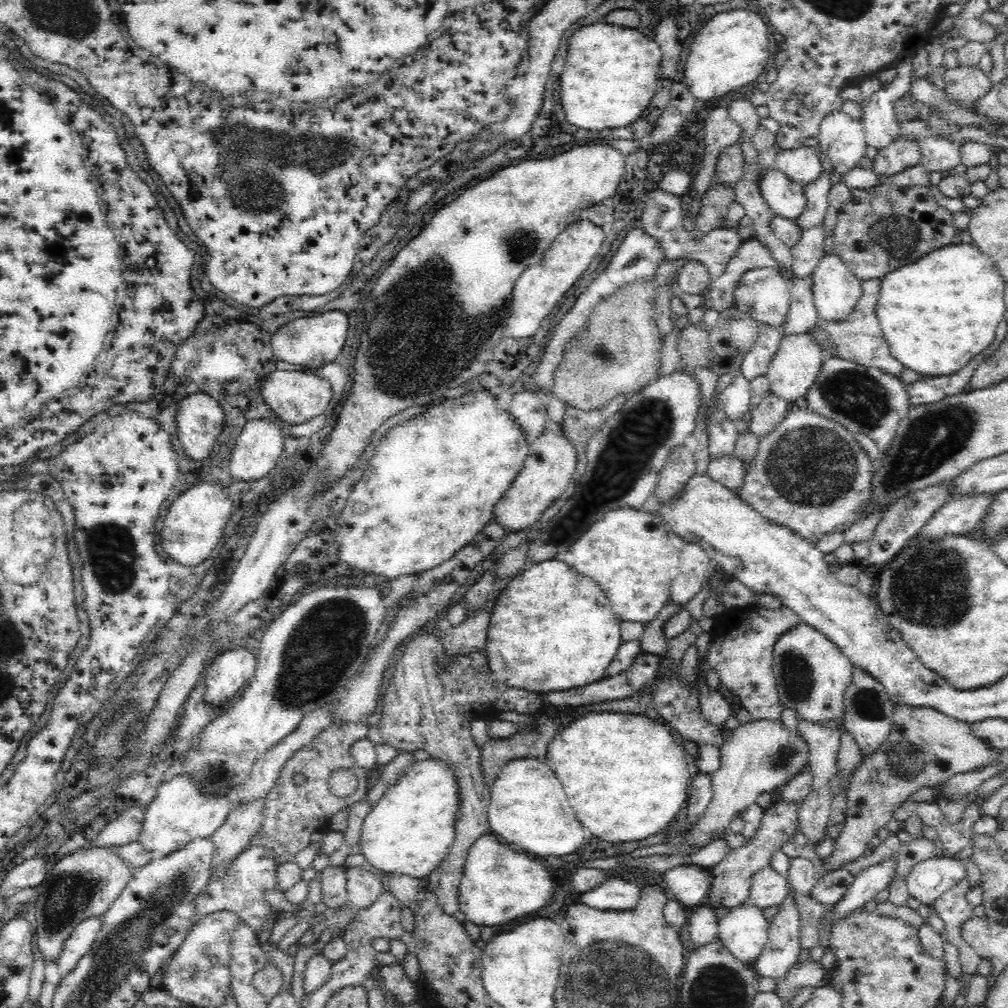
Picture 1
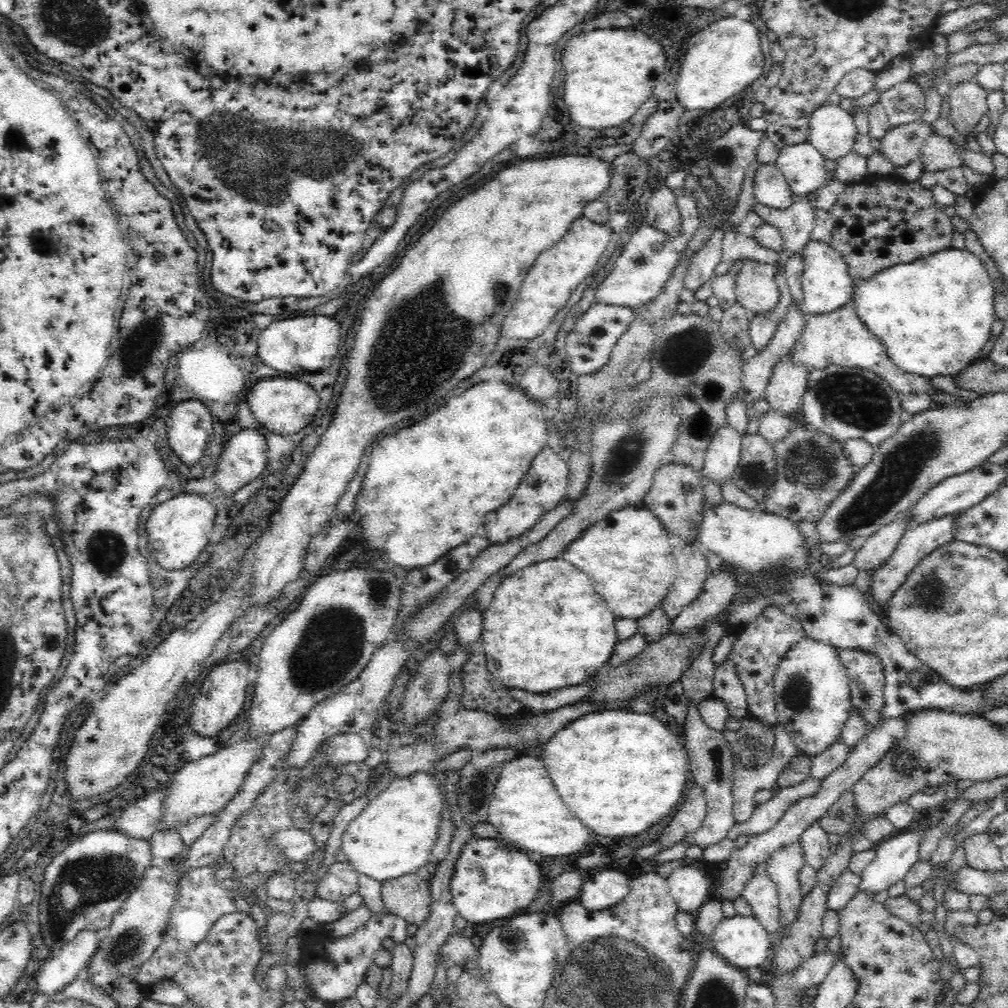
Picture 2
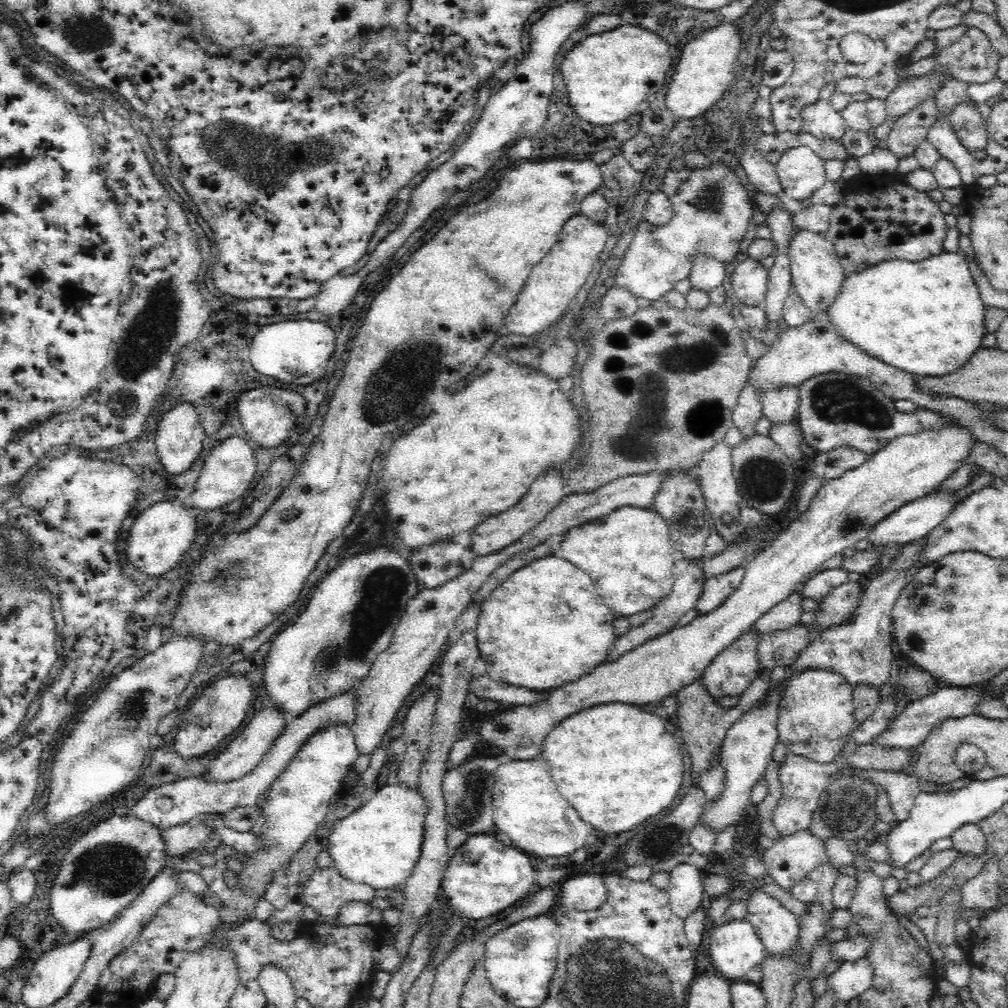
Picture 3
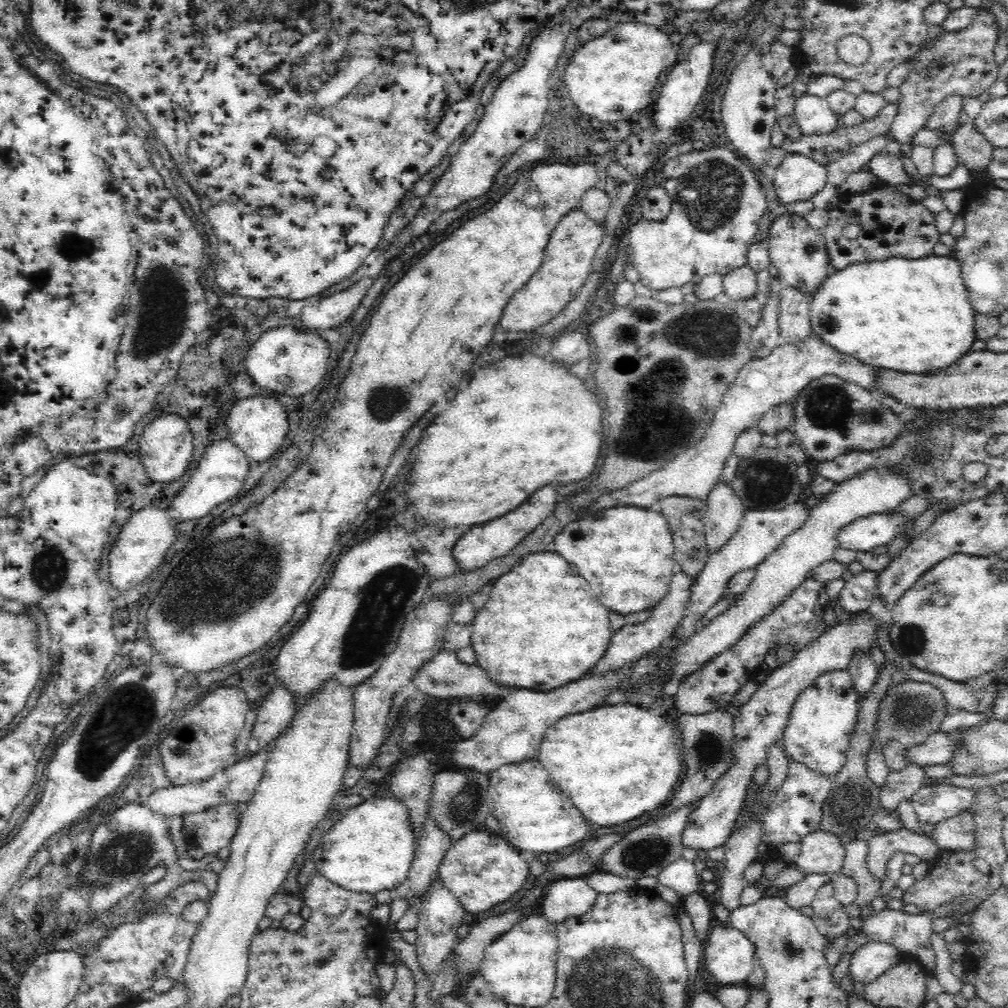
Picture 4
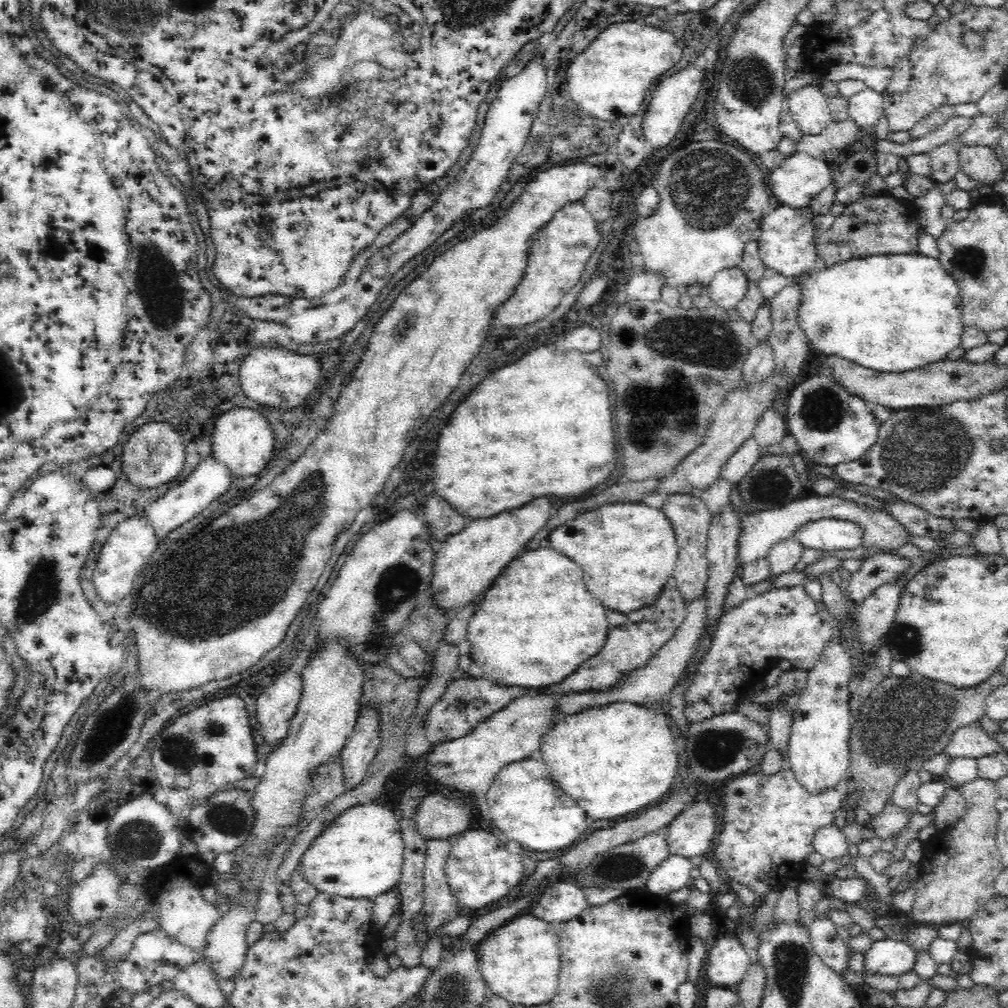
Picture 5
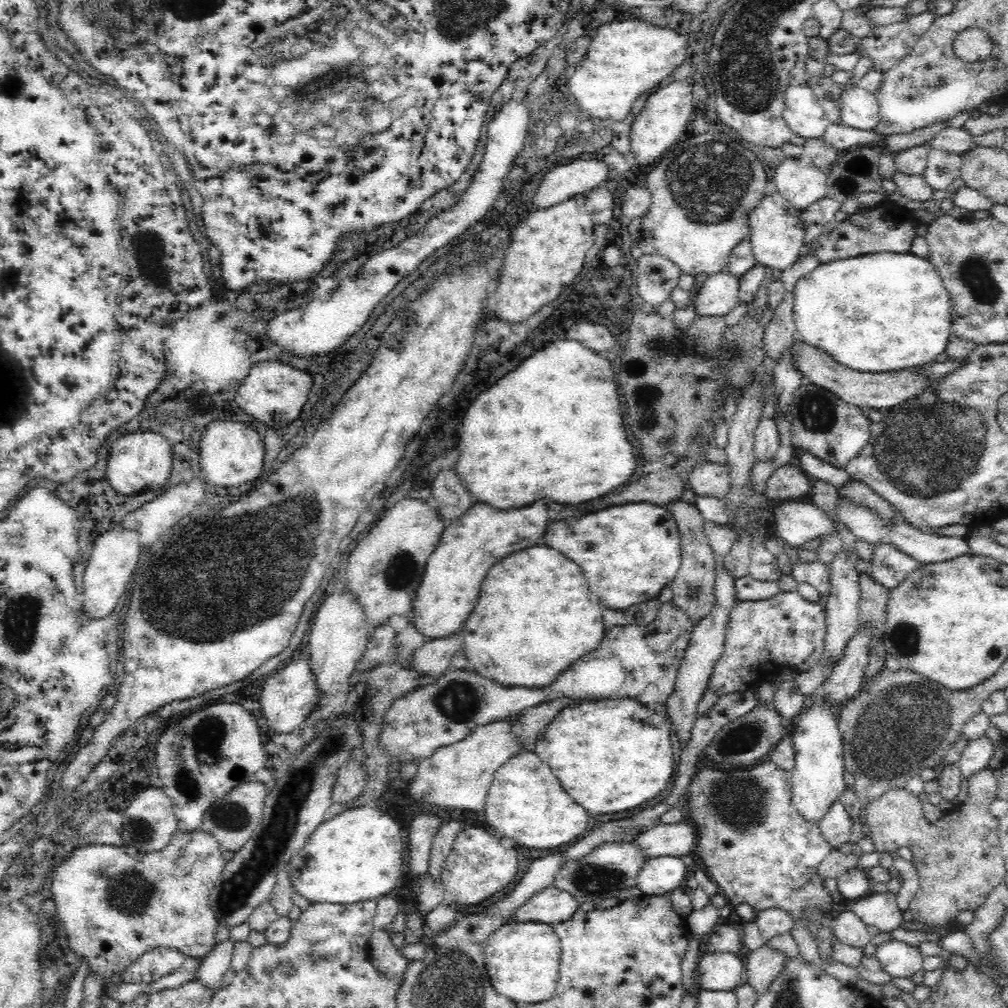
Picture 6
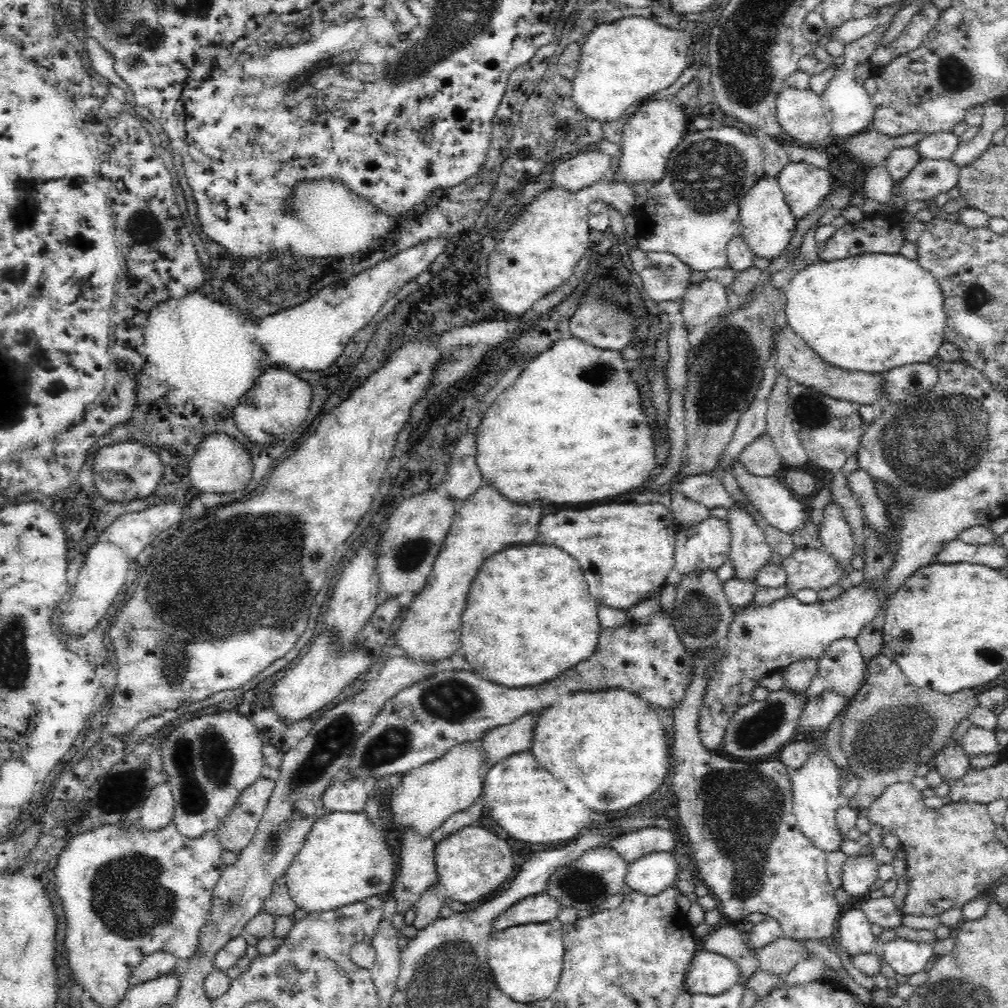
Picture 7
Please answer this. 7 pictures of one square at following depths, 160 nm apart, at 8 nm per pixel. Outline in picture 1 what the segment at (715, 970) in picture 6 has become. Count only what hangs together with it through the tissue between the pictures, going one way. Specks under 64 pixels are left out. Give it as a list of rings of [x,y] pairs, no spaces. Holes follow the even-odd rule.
[[[745,902],[718,921],[718,938],[732,955],[751,965],[766,946],[769,924],[763,909]]]

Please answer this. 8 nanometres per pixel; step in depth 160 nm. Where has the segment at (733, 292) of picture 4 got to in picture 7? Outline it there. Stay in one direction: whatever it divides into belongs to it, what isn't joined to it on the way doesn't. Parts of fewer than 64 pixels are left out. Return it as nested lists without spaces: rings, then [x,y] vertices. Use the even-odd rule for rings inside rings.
[[[705,279],[687,286],[681,302],[681,316],[691,332],[696,326],[712,323],[728,306],[726,288],[718,280]]]

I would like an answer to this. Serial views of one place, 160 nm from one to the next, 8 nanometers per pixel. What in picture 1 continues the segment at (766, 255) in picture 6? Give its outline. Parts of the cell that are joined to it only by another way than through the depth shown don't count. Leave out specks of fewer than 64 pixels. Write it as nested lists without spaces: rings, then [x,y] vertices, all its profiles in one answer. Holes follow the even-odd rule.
[[[827,252],[812,272],[814,305],[821,322],[844,322],[862,296],[862,281],[838,255]]]

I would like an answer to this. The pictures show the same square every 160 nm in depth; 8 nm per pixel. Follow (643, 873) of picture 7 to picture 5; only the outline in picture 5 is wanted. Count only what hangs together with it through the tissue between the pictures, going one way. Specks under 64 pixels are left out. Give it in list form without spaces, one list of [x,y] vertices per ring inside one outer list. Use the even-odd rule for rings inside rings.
[[[670,855],[667,860],[660,864],[659,868],[650,876],[648,883],[646,884],[647,891],[654,896],[660,896],[661,898],[667,898],[672,892],[678,892],[690,884],[692,879],[693,866],[690,863],[689,858],[682,855]]]

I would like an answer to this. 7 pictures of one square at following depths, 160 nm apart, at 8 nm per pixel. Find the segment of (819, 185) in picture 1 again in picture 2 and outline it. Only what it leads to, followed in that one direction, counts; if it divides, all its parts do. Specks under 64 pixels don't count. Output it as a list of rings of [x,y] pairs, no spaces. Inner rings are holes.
[[[795,196],[794,203],[785,210],[768,208],[766,205],[752,204],[751,211],[757,213],[763,221],[774,224],[782,233],[784,246],[781,250],[790,256],[792,252],[802,251],[810,241],[810,232],[816,222],[816,204],[810,196]]]

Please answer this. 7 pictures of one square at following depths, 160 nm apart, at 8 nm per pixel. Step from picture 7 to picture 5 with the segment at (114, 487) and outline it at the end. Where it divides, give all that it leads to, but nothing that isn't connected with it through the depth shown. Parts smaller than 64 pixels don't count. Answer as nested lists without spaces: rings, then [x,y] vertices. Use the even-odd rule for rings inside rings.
[[[148,422],[140,426],[128,440],[125,452],[122,460],[124,470],[130,476],[130,480],[140,484],[142,488],[156,488],[170,482],[184,470],[186,462],[182,436],[176,432],[176,428],[170,422]]]

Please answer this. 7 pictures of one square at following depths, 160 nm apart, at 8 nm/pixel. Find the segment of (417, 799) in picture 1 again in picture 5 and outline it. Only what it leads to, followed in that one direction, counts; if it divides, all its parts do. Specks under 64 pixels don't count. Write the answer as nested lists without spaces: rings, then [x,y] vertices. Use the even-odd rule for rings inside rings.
[[[364,803],[345,810],[312,842],[301,859],[302,877],[318,892],[373,900],[393,891],[404,863],[404,839],[390,808]]]

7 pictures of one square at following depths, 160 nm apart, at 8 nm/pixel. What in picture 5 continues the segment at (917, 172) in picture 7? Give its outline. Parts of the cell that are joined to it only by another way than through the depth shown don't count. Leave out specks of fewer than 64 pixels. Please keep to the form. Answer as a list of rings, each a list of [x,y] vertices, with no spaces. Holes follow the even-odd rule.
[[[947,143],[931,150],[930,178],[935,183],[944,184],[960,170],[959,149],[955,143]]]

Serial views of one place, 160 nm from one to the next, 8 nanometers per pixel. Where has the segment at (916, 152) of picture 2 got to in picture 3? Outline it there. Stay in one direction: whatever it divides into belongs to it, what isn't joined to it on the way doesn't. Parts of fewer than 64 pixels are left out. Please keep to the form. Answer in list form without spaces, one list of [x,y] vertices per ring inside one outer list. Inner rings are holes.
[[[930,96],[924,104],[899,116],[885,138],[890,152],[899,159],[912,156],[918,144],[926,140],[928,130],[938,120],[937,114],[935,97]]]

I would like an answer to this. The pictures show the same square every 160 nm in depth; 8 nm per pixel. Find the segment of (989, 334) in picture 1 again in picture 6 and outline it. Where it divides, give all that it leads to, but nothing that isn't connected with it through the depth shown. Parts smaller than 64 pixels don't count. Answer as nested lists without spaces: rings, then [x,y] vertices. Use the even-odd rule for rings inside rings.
[[[881,252],[819,265],[794,288],[793,319],[797,339],[822,349],[840,364],[860,372],[892,372],[927,366],[945,352],[951,335],[950,293],[936,267],[913,253]]]

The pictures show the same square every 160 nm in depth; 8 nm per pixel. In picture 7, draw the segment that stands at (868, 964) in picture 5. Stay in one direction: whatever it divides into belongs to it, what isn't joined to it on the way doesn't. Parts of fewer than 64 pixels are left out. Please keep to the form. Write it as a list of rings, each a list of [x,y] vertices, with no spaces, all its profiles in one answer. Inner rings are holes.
[[[896,939],[882,944],[880,950],[895,974],[908,977],[920,972],[932,957],[936,957],[934,943]]]

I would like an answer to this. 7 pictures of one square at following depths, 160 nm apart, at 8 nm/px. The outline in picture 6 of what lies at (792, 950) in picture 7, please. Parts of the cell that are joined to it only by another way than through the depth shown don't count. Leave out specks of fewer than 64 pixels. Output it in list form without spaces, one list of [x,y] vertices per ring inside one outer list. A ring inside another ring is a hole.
[[[764,946],[755,952],[744,955],[744,983],[752,988],[755,994],[768,992],[776,975],[782,971],[782,952]]]

